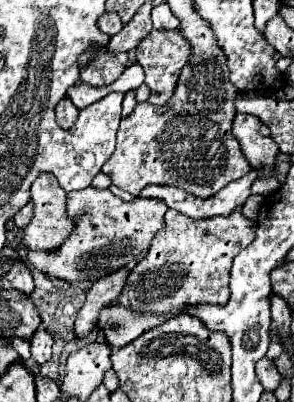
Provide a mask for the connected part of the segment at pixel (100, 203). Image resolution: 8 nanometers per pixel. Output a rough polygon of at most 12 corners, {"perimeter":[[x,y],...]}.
{"perimeter":[[68,195],[74,233],[42,273],[90,281],[134,265],[164,227],[160,199]]}

